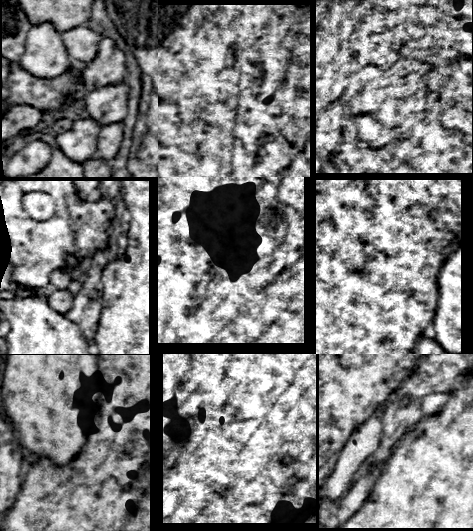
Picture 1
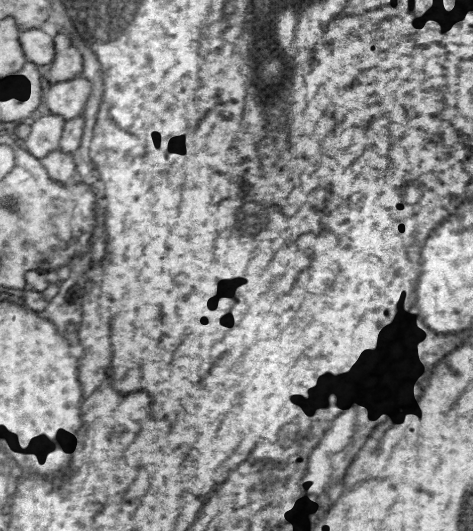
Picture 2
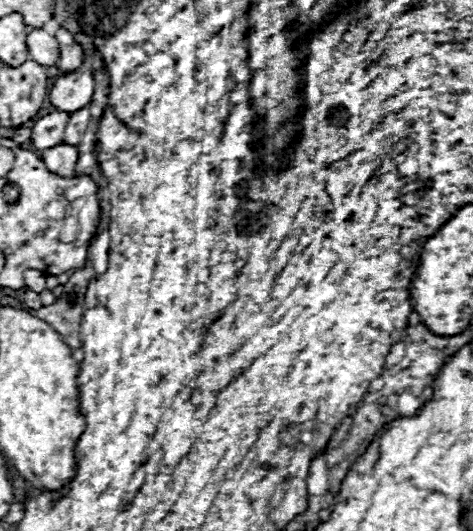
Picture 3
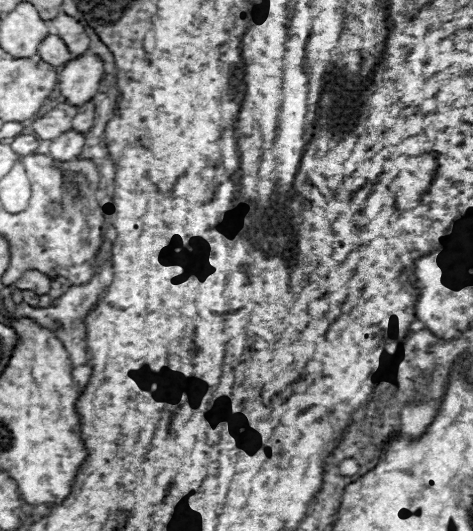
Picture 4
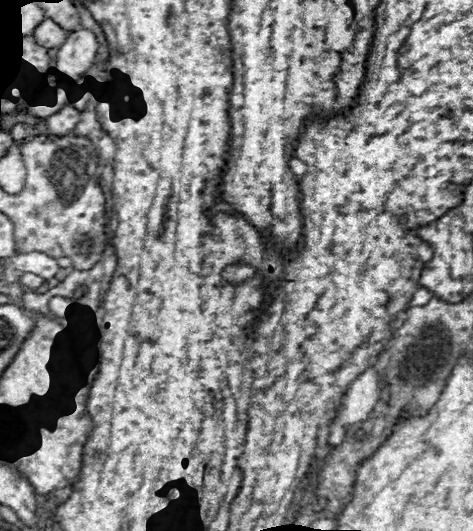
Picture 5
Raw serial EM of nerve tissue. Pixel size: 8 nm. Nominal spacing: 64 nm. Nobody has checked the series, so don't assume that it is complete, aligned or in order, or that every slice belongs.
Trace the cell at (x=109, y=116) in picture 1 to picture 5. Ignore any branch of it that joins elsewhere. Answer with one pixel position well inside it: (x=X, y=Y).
(x=77, y=53)

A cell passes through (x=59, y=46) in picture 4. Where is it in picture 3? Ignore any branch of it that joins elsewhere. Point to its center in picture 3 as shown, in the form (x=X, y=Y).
(x=44, y=49)

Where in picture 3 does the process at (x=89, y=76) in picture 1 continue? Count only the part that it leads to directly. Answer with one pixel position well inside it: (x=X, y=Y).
(x=72, y=56)

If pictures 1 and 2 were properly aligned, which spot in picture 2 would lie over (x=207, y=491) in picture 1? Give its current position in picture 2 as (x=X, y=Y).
(x=183, y=493)

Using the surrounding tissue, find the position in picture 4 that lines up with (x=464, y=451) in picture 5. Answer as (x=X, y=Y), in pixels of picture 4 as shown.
(x=454, y=488)

